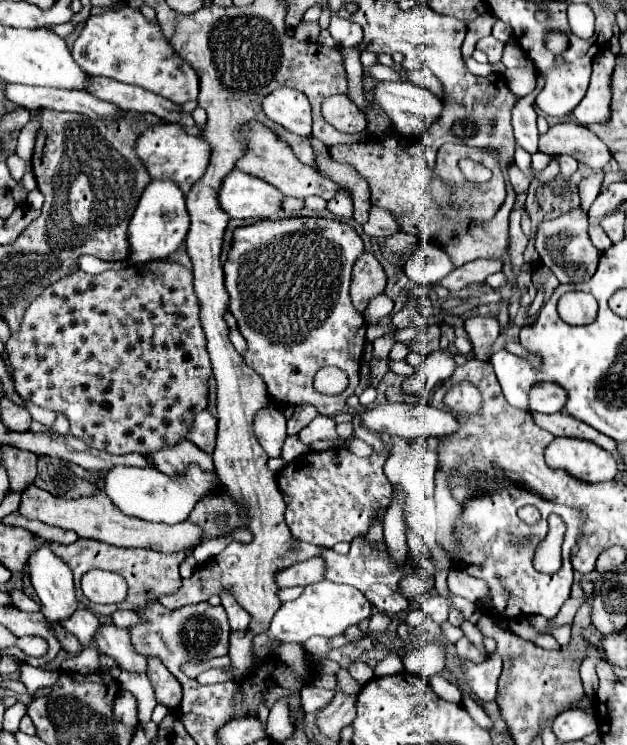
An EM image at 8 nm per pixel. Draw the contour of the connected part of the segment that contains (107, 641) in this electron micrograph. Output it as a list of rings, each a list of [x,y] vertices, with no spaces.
[[[106,625],[96,631],[94,639],[100,653],[112,657],[122,671],[146,673],[146,657],[138,655],[136,649],[132,649],[130,635],[126,629],[120,629],[116,625]]]

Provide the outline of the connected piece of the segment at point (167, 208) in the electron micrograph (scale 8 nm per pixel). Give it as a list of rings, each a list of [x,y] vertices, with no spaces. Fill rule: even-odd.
[[[150,181],[128,225],[126,235],[130,245],[130,259],[134,263],[146,263],[170,257],[184,243],[188,229],[190,229],[190,217],[186,211],[184,193],[178,189],[178,185],[174,181]]]

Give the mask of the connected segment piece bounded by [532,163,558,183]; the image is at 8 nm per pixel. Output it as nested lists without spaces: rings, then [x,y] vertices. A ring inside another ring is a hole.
[[[550,163],[542,173],[536,173],[534,168],[532,167],[532,173],[540,183],[548,183],[548,181],[552,181],[556,175],[558,175],[558,165],[556,163]]]

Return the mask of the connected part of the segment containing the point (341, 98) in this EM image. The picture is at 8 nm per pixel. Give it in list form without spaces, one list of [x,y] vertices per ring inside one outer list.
[[[332,95],[324,99],[322,115],[330,125],[344,133],[360,133],[366,129],[364,113],[346,95]]]

